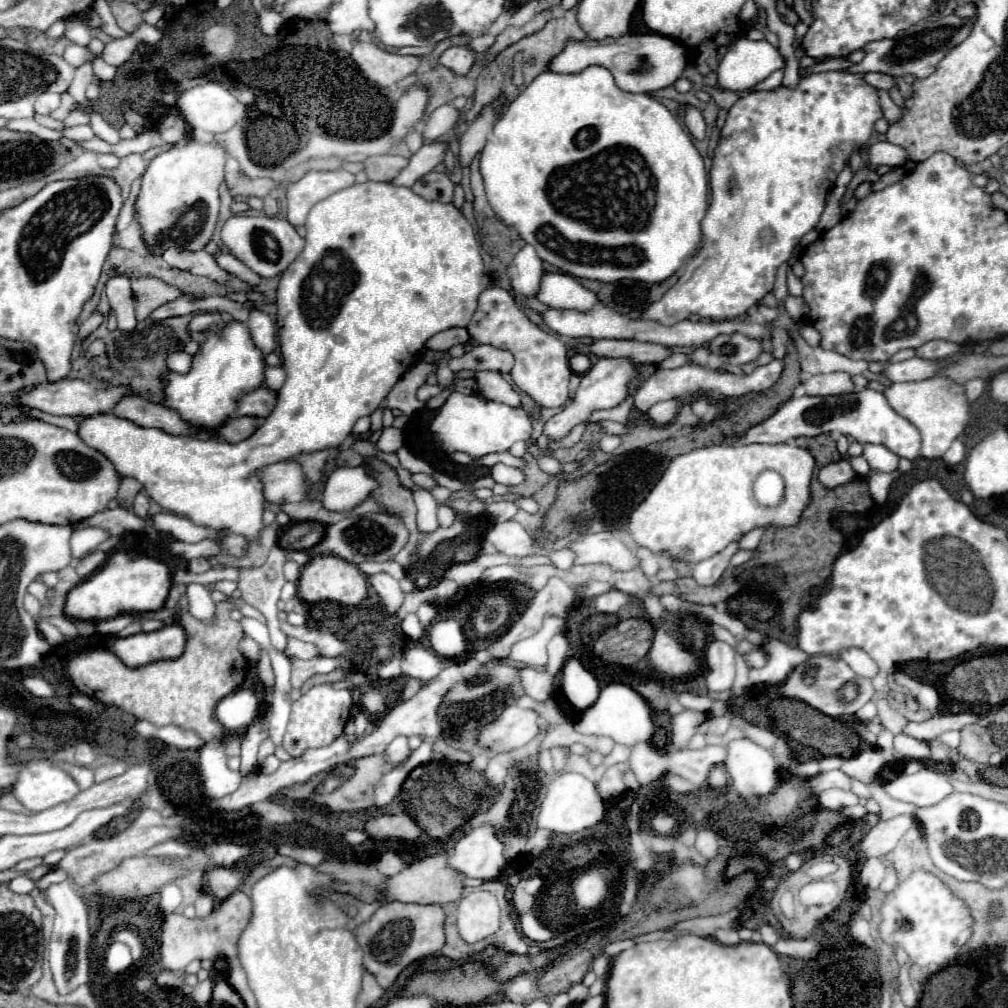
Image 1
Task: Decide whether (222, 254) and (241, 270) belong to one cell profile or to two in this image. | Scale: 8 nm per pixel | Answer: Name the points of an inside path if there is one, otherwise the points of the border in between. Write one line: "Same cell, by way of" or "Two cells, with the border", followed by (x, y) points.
Same cell, by way of (231, 263)

